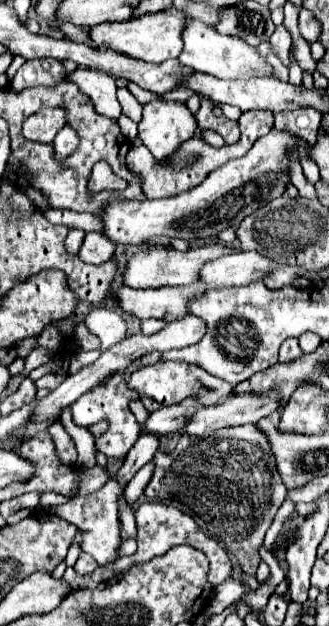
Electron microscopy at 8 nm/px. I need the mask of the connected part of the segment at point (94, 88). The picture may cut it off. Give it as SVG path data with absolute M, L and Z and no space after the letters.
M77 68L75 72L67 74L67 80L75 82L81 88L81 92L91 96L97 112L101 112L103 116L111 116L115 120L121 116L117 86L109 74L89 68Z

